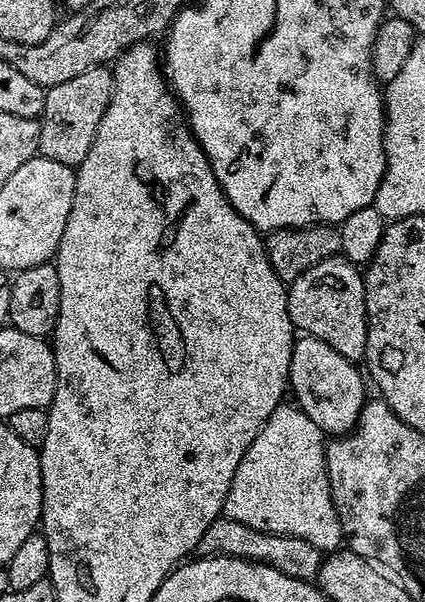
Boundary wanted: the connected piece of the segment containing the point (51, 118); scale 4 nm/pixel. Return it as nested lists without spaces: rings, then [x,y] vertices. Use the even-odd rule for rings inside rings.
[[[98,65],[73,76],[66,83],[46,89],[46,102],[41,115],[40,143],[38,152],[43,157],[52,159],[56,163],[64,163],[76,167],[88,155],[92,143],[96,139],[96,131],[100,131],[100,119],[104,119],[104,111],[108,111],[108,103],[114,94],[114,75],[106,65]]]

